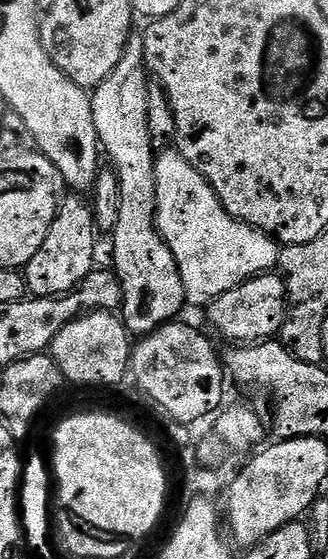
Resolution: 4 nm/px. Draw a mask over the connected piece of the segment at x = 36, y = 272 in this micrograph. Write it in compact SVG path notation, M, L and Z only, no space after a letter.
M68 195L60 202L50 235L42 243L42 251L30 259L22 272L28 284L29 294L33 297L63 297L77 289L92 274L96 261L96 220L92 217L92 206L83 196Z

